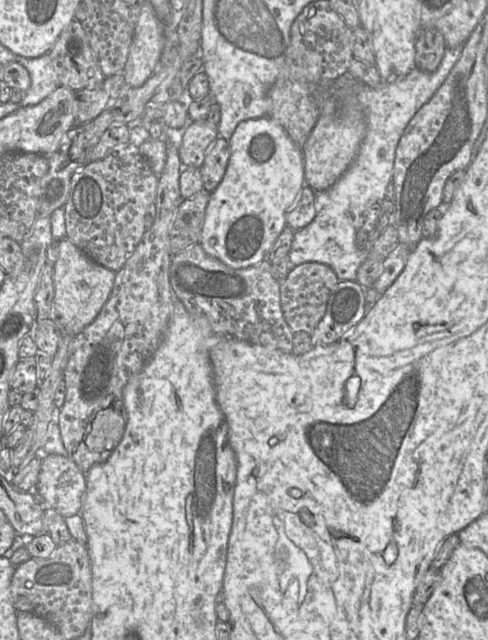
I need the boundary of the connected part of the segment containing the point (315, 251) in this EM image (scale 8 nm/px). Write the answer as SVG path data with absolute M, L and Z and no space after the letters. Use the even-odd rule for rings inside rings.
M462 46L447 47L434 72L415 67L404 78L385 83L380 89L359 84L357 98L365 113L365 137L355 160L337 182L325 191L316 192L314 220L294 233L288 253L292 269L307 262L323 263L333 269L339 281L356 281L359 267L369 258L369 250L356 245L356 232L362 226L362 213L368 206L385 199L386 189L392 183L396 148L405 128L443 84L461 52Z

